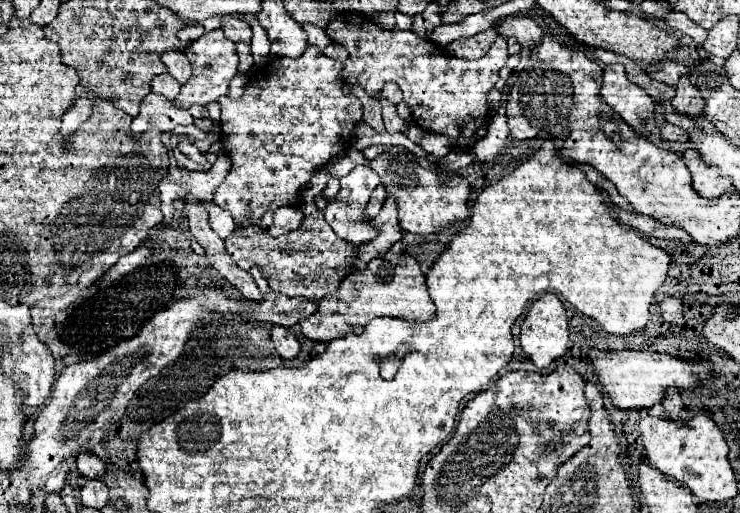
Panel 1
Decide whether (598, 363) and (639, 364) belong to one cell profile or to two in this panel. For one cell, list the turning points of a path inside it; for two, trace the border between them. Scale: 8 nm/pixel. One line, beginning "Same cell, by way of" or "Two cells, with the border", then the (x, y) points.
Same cell, by way of (619, 368)

